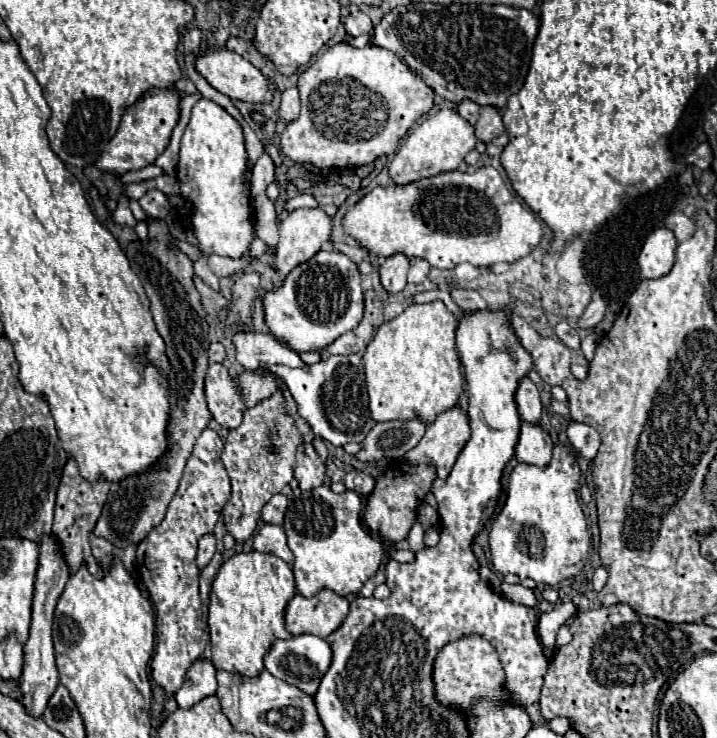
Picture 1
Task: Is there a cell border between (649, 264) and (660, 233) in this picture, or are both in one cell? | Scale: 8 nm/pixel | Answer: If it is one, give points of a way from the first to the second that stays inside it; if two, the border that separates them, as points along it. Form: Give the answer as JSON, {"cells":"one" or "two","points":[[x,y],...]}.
{"cells":"one","points":[[657,249]]}

